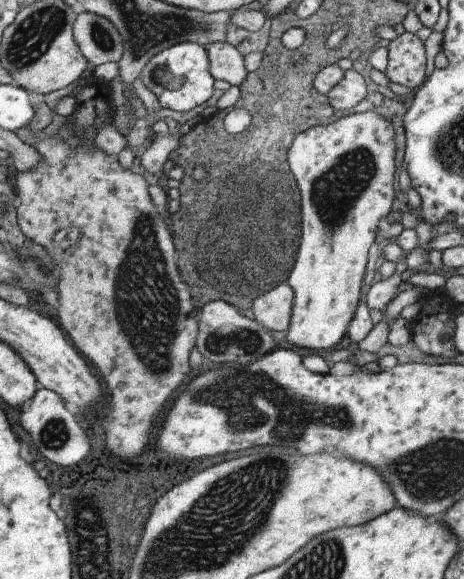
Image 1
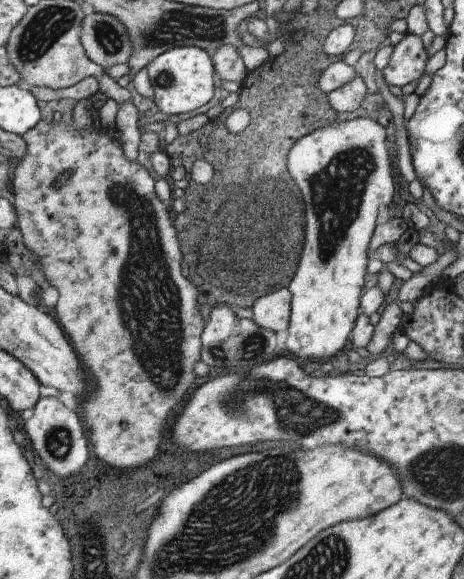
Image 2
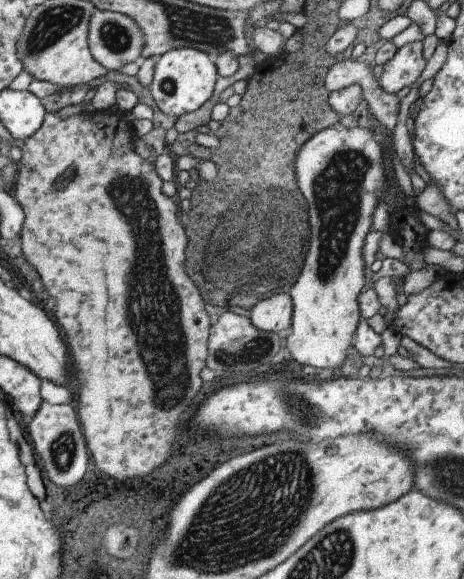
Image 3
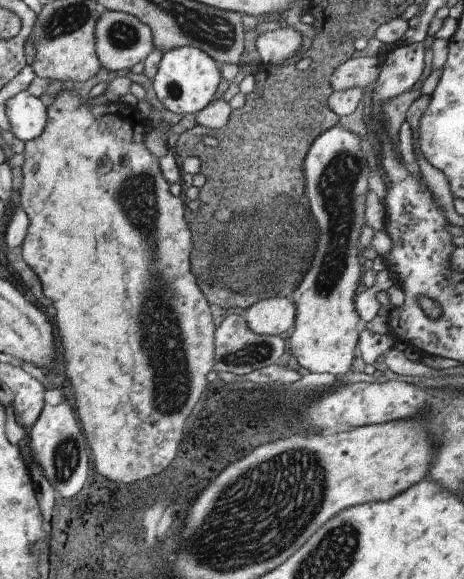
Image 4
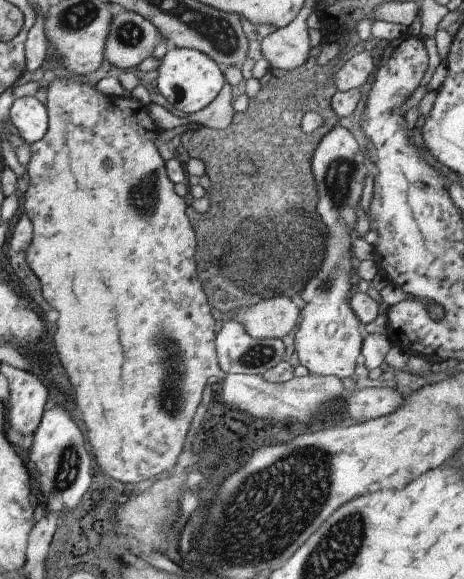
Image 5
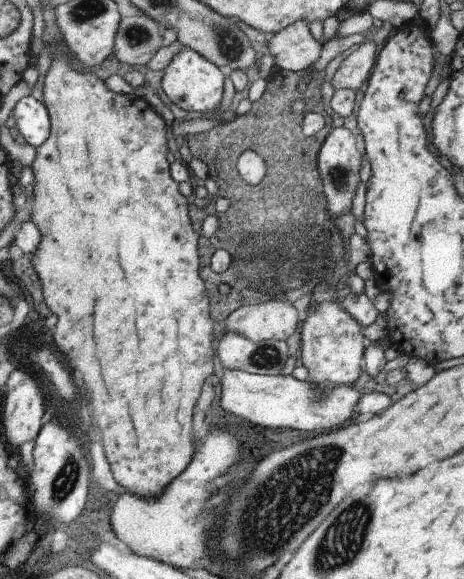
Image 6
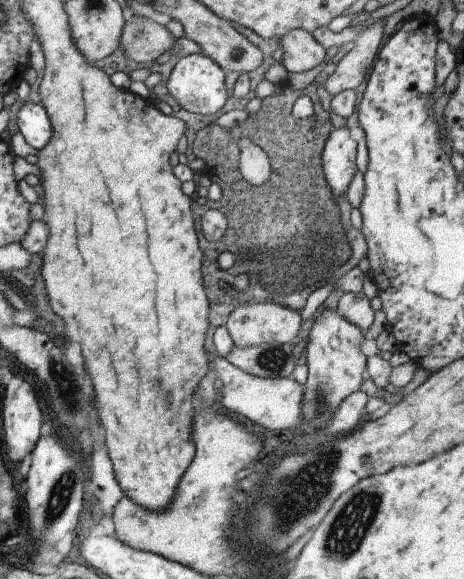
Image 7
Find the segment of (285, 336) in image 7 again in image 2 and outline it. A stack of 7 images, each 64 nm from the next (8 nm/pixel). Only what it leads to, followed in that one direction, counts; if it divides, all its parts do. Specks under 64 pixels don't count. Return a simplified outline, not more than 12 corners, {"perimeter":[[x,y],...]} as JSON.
{"perimeter":[[279,288],[254,300],[252,321],[285,330],[290,292]]}

